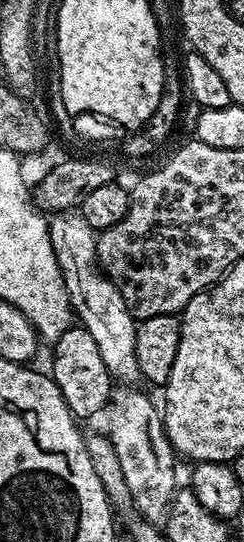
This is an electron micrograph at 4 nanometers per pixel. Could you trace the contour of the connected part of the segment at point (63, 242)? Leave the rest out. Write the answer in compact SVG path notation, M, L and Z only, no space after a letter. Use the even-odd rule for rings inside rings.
M78 212L55 213L49 219L49 228L52 248L77 321L91 334L92 340L96 340L96 348L100 348L104 368L108 368L110 375L122 384L137 383L134 381L142 378L142 372L136 362L136 319L127 310L116 284L112 284L99 267L98 234Z

